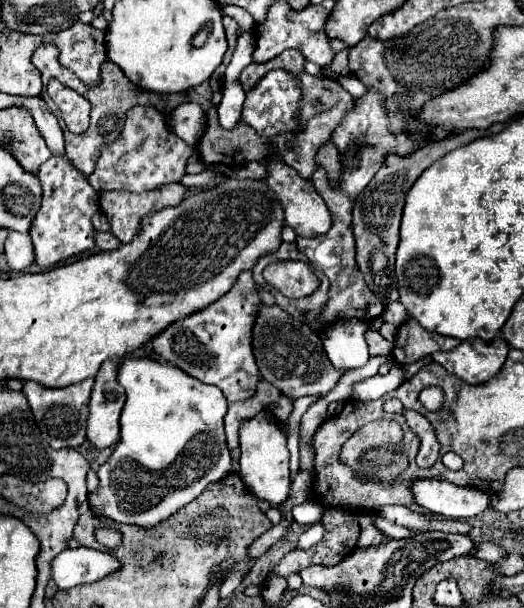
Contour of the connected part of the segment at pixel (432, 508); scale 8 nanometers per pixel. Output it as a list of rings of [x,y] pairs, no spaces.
[[[421,478],[411,482],[415,504],[443,518],[473,518],[489,506],[489,496],[471,486],[455,486],[441,478]]]

